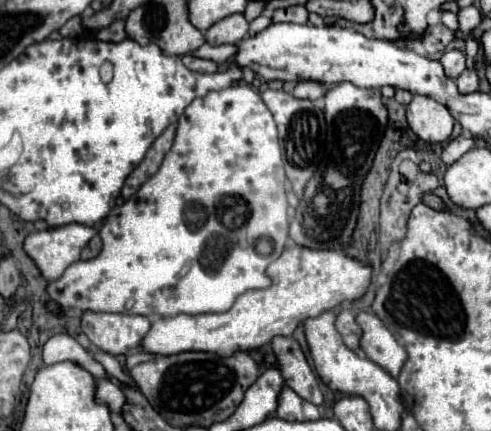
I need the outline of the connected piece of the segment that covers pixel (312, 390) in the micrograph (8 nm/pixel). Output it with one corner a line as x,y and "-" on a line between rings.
277,335
271,339
271,349
277,359
281,375
285,375
285,385
291,387
297,395
313,405
323,403
323,395
319,389
317,375
311,371
299,343
293,337

